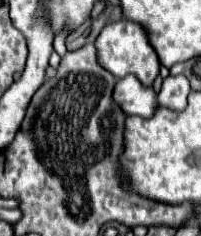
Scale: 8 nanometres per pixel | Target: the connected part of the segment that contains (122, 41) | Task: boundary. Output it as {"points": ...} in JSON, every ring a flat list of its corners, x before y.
{"points":[[121,19,117,23,105,25,95,41,95,47,97,47,99,63,103,67,107,67,107,71,111,71,117,79,133,73,139,77,139,81,143,85,153,85,155,77,159,75,159,67,161,67,159,57,155,55,155,49,151,47,151,43,147,39,147,31,143,31,143,27,139,27,139,23,131,23,129,19]]}

